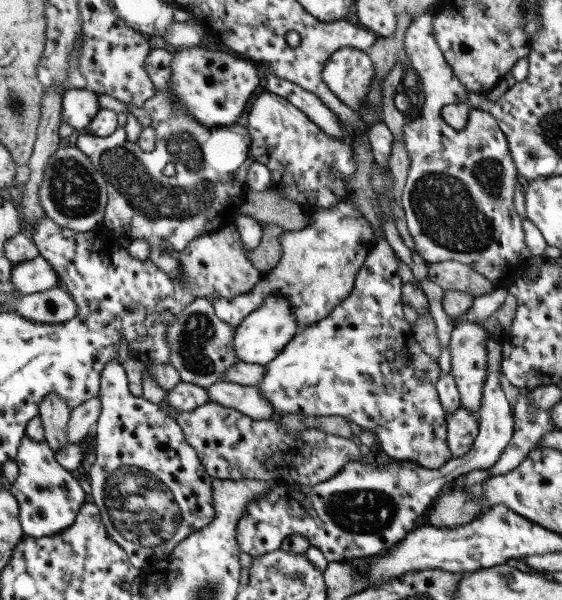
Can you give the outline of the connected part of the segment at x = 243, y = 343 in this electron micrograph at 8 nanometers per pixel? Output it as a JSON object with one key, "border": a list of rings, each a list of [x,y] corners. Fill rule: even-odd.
{"border":[[[270,295],[235,327],[231,349],[239,362],[265,367],[289,344],[297,331],[292,317],[292,307],[288,305],[288,301]]]}

